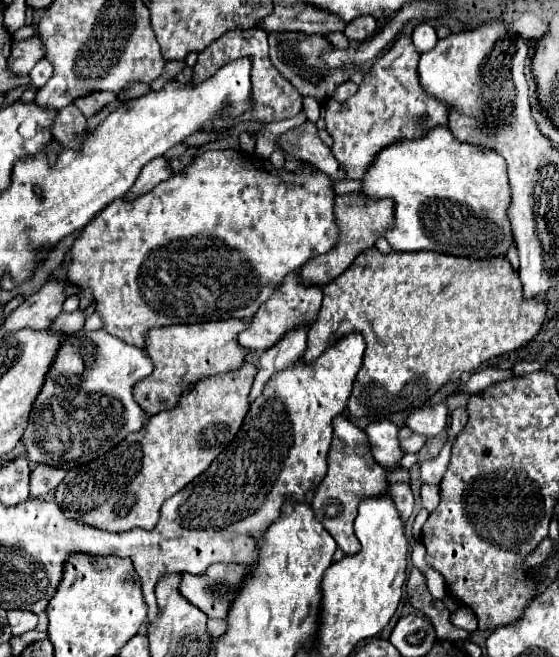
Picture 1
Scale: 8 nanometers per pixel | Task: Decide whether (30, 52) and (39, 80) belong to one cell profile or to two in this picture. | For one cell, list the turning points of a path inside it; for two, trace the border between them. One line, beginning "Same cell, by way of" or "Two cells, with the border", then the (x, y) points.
Two cells, with the border (29, 76), (30, 71), (32, 71), (32, 69), (35, 67), (35, 64), (38, 63), (40, 59), (45, 58)

